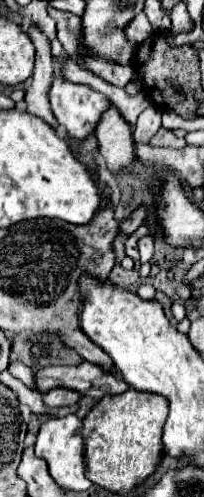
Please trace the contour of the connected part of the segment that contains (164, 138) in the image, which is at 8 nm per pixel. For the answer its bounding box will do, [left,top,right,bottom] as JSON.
[151,129,185,149]

